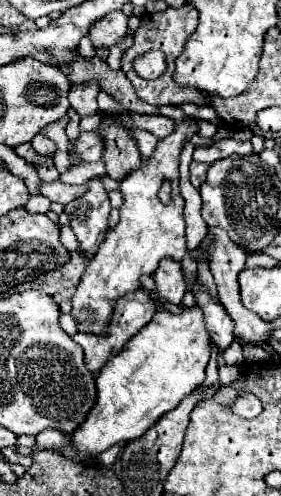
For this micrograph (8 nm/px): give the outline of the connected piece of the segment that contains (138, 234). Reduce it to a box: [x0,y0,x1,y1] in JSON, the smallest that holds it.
[72,115,198,333]

